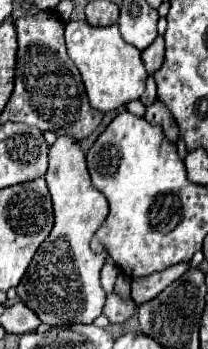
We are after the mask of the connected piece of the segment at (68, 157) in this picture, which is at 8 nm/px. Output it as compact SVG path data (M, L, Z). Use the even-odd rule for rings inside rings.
M58 137L50 147L48 171L44 177L52 195L56 221L50 237L46 237L34 255L26 277L22 277L16 287L18 299L48 325L92 323L106 303L106 293L100 285L100 269L106 257L96 257L90 249L90 241L108 217L108 201L92 187L86 157L78 141L70 141L70 137Z

